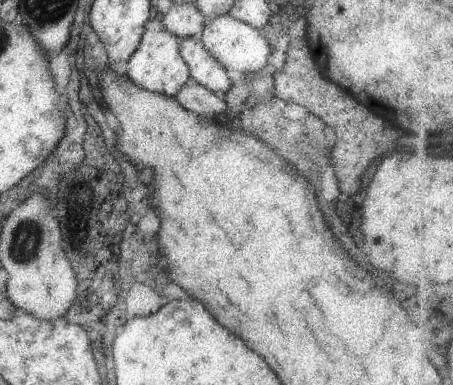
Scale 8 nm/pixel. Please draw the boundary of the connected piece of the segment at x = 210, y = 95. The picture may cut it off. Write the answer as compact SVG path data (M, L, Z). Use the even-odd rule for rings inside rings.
M195 82L186 83L174 98L183 108L199 116L217 116L224 112L224 100L217 98L212 91Z

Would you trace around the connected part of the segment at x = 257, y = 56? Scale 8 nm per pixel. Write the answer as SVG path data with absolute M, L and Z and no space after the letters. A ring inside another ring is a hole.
M227 13L205 22L200 33L200 40L206 52L225 68L230 66L239 70L243 75L249 72L261 73L270 70L267 67L267 57L273 48L270 48L261 31L232 18Z

